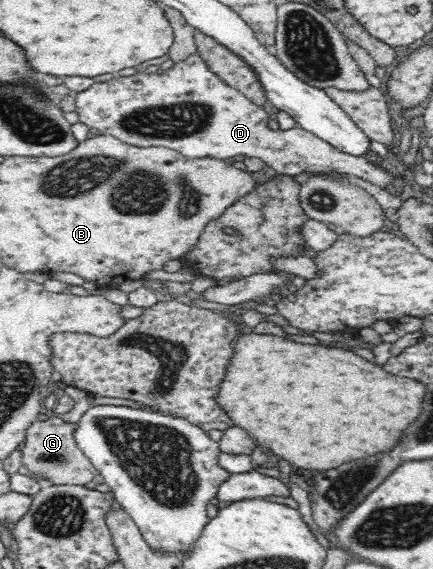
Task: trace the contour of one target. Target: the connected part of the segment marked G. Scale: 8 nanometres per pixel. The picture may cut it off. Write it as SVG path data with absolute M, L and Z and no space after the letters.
M55 412L48 419L35 420L26 429L25 445L21 449L21 465L35 475L57 486L83 486L98 473L89 458L75 445L75 424L64 422Z

